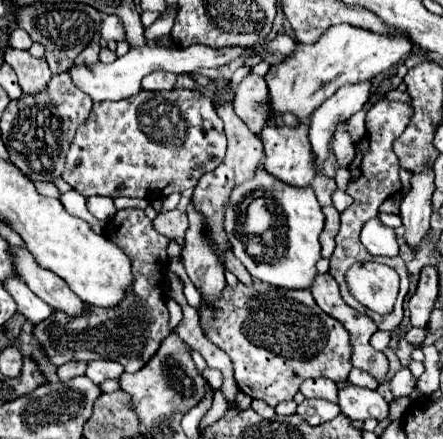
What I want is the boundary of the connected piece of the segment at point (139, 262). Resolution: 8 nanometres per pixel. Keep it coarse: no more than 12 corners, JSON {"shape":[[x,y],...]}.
{"shape":[[142,209],[104,235],[134,281],[116,307],[54,311],[34,341],[60,367],[116,361],[138,371],[170,335],[170,239]]}

